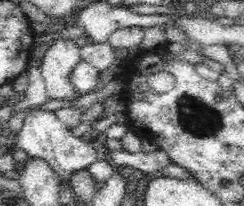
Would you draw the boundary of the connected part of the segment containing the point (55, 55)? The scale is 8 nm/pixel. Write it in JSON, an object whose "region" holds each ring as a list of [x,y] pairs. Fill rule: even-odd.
{"region":[[[58,40],[49,45],[40,61],[47,96],[55,100],[76,100],[78,96],[69,83],[71,69],[81,61],[81,49],[75,40]]]}

